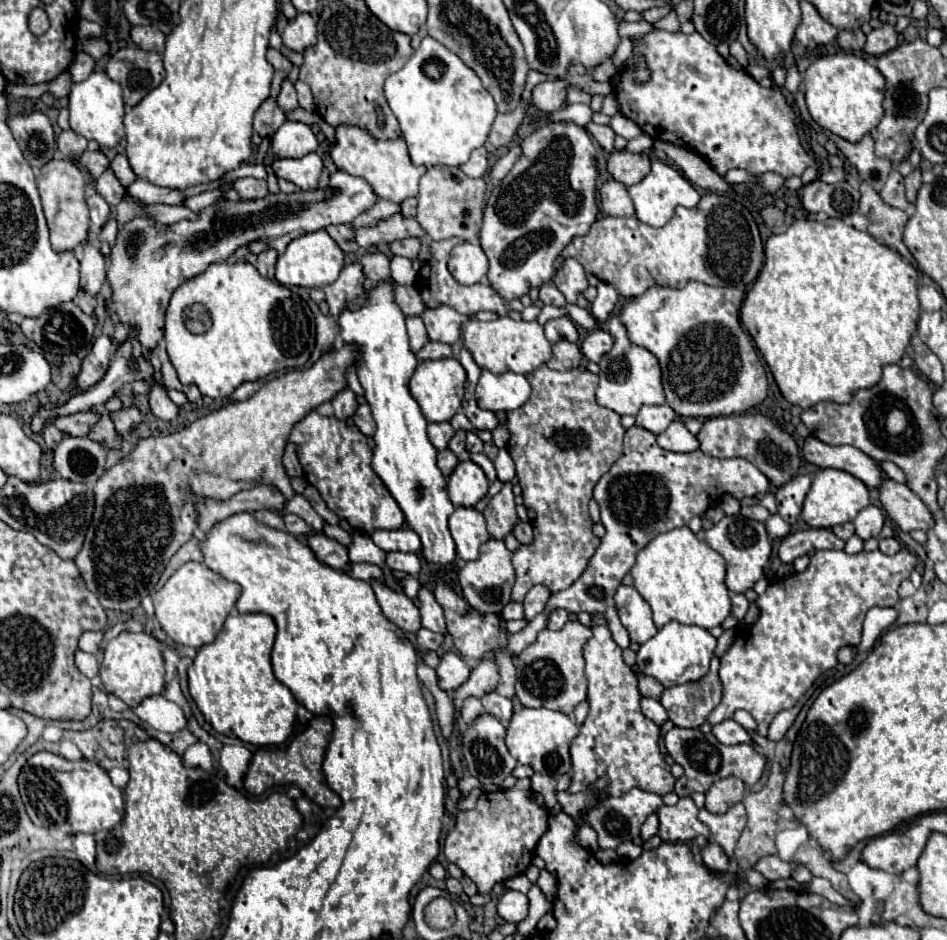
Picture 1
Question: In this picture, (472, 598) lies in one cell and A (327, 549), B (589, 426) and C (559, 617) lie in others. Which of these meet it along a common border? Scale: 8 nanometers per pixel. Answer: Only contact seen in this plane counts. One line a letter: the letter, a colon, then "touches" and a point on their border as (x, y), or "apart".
A: apart
B: touches (514, 575)
C: apart

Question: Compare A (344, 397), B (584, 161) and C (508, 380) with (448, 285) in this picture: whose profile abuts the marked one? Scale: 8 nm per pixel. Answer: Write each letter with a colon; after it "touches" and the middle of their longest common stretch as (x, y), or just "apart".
A: apart
B: touches (495, 290)
C: apart

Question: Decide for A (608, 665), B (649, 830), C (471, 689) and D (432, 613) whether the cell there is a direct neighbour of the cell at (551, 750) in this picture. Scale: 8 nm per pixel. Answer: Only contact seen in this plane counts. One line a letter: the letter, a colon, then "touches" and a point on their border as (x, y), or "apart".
A: touches (569, 749)
B: apart
C: apart
D: apart

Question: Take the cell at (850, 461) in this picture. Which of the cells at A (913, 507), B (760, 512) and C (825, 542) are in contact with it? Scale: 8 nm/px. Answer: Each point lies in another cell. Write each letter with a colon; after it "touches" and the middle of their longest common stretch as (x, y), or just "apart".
A: touches (881, 484)
B: apart
C: apart

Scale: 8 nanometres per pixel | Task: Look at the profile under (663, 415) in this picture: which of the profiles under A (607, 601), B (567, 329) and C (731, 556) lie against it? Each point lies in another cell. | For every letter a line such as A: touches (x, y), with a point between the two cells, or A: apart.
A: touches (645, 429)
B: apart
C: apart

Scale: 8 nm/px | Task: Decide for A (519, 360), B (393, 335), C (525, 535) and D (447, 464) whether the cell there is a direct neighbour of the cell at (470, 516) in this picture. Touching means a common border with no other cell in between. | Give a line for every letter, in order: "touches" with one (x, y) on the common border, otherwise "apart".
A: apart
B: touches (451, 534)
C: apart
D: apart

